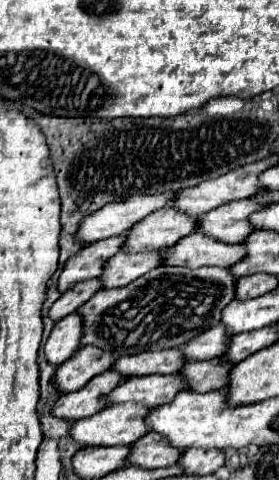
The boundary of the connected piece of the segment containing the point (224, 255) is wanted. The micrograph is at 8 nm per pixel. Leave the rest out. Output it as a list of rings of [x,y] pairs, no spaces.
[[[192,233],[182,241],[182,245],[174,245],[174,249],[164,249],[162,253],[170,253],[170,261],[166,265],[182,265],[190,269],[198,267],[232,267],[246,257],[244,245],[228,245],[214,237],[206,237],[204,233]]]

